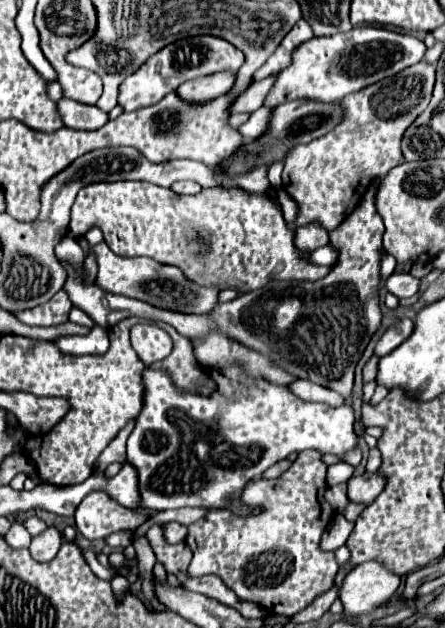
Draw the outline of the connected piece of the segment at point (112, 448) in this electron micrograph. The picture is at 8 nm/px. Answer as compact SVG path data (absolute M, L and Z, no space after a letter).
M131 420L131 423L107 445L107 449L101 453L101 457L97 459L95 463L94 472L104 472L105 467L113 461L119 461L119 463L125 463L126 461L126 442L135 427L135 420Z

